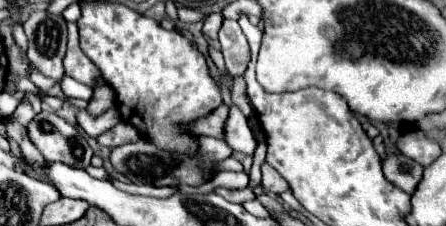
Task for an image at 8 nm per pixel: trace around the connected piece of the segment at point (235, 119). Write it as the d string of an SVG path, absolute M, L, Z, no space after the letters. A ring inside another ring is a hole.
M237 105L229 107L229 117L227 117L225 129L223 129L223 141L233 151L241 151L247 155L253 155L253 151L255 151L255 137L251 133L251 129L247 127L247 117L241 113L241 109Z

